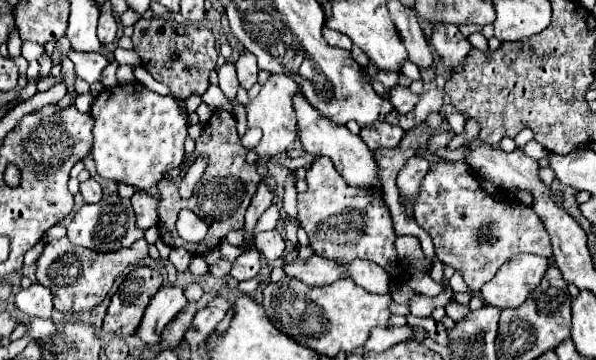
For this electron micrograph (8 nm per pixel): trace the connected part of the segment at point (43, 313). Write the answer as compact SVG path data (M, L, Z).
M32 282L30 288L20 288L16 294L16 306L26 316L50 318L52 314L52 294L38 282Z

